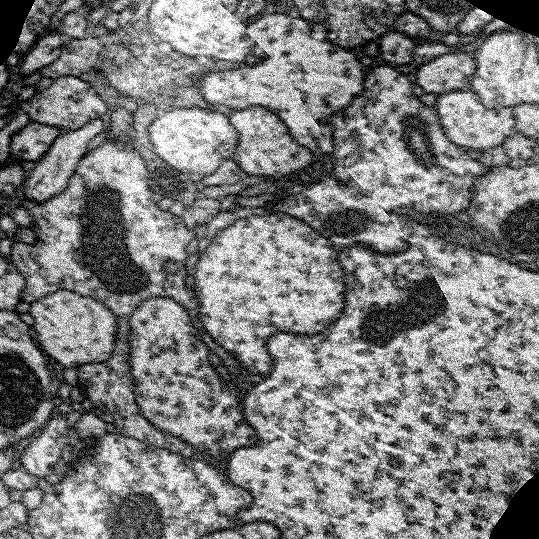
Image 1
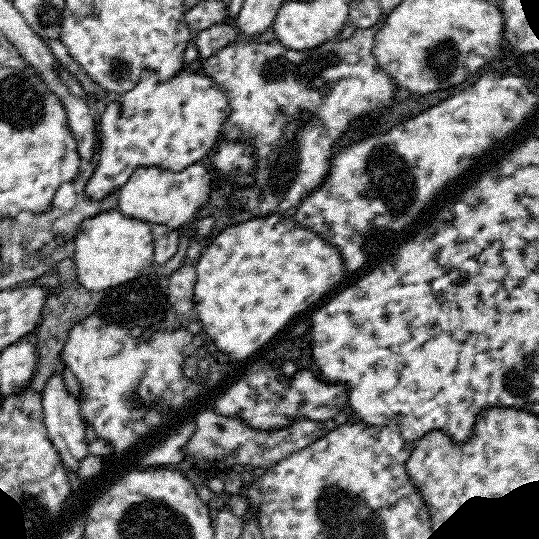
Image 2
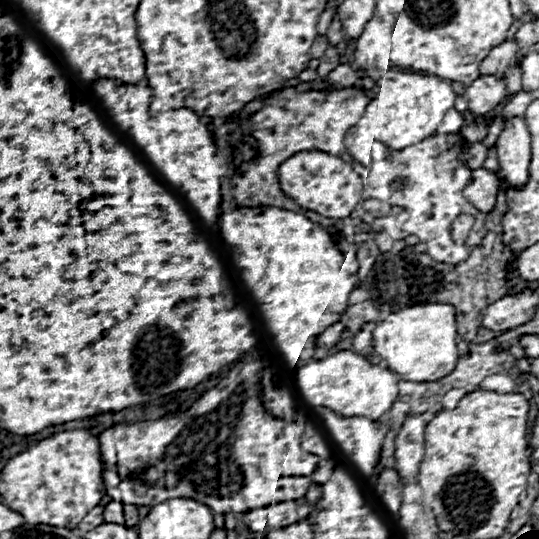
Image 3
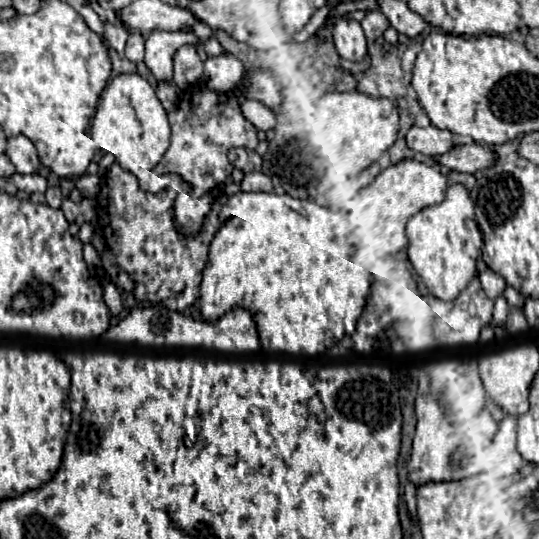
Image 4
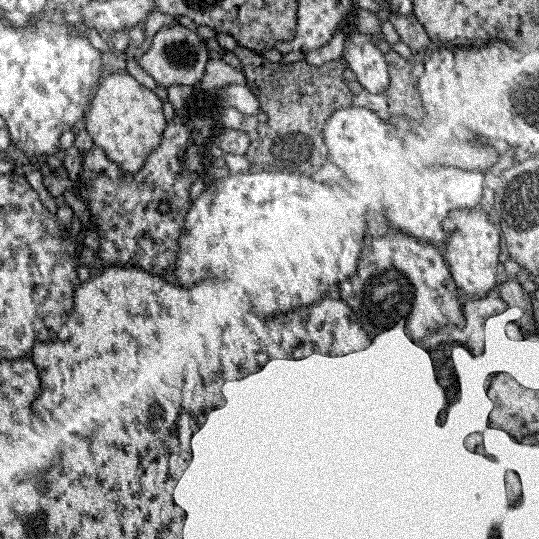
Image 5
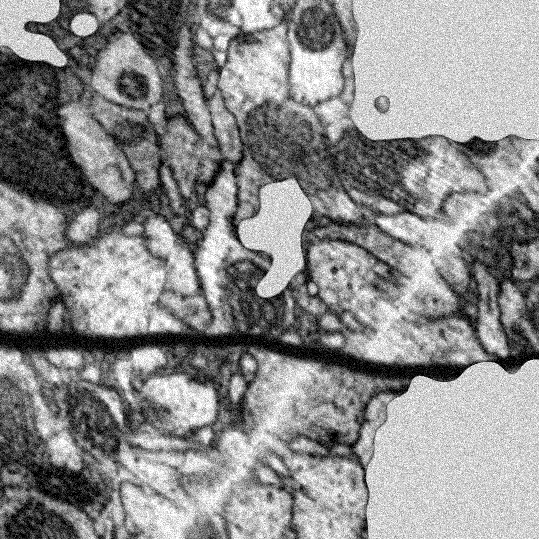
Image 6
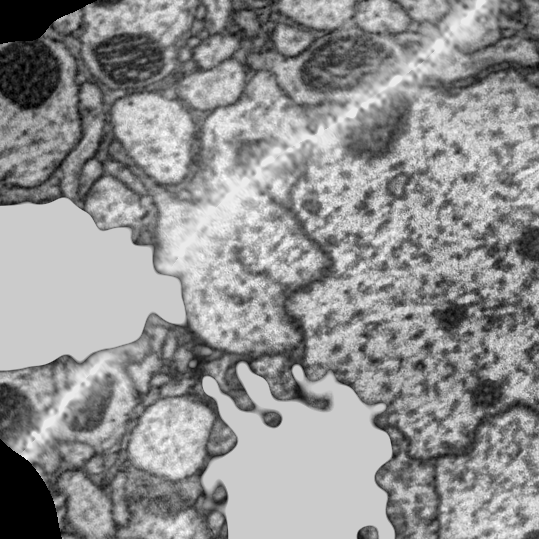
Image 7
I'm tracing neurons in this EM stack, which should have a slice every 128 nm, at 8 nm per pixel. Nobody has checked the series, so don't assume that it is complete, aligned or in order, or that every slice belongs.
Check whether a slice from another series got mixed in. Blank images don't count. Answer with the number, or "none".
6

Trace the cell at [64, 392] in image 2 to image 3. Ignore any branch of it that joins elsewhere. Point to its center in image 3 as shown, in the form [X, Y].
[512, 149]

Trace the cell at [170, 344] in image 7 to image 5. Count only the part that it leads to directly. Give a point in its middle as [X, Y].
[237, 165]

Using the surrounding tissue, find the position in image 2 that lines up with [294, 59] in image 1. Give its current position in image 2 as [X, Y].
[152, 124]

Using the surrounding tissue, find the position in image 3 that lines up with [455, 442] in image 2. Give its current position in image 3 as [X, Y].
[100, 77]

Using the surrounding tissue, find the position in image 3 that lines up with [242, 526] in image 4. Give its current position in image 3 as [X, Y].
[12, 274]

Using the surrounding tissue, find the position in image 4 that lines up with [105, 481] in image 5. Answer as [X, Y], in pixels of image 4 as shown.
[111, 490]

